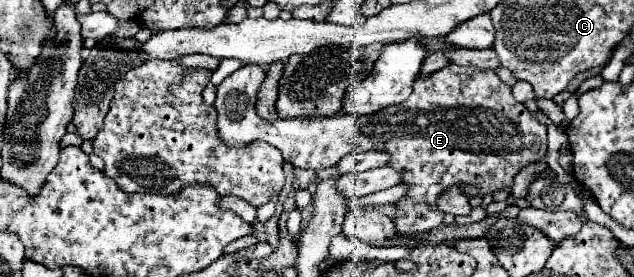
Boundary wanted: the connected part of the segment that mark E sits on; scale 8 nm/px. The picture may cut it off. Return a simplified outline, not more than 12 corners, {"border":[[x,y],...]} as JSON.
{"border":[[445,66],[399,106],[263,120],[265,80],[217,86],[219,140],[299,168],[383,150],[437,210],[511,188],[547,126],[491,70]]}

